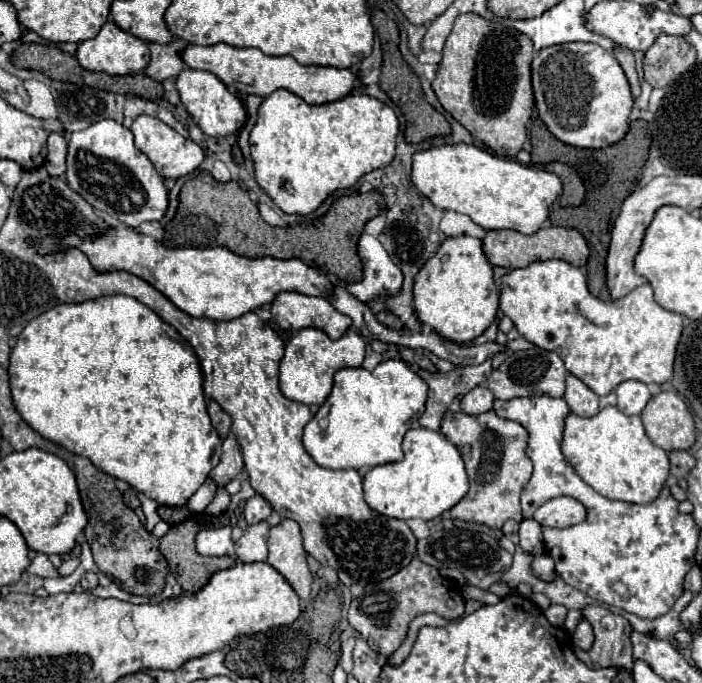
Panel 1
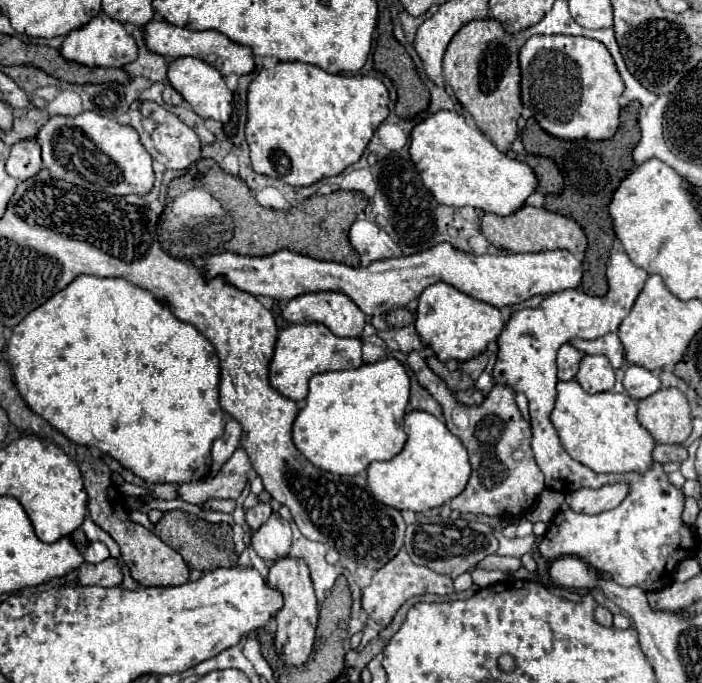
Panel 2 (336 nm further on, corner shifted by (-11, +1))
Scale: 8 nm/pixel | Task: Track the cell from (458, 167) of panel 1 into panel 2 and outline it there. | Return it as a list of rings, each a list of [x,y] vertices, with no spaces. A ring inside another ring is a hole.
[[[442,110],[426,120],[422,120],[410,134],[410,156],[416,164],[416,170],[420,172],[420,178],[424,186],[436,196],[440,204],[462,208],[472,206],[476,210],[482,210],[486,214],[498,214],[498,216],[510,216],[524,208],[528,196],[532,196],[538,190],[538,174],[520,160],[508,158],[502,154],[476,126],[468,124],[464,116],[456,114],[454,110]]]

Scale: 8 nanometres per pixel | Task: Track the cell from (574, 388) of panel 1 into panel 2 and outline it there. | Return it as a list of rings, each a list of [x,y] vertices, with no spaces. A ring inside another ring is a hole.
[[[582,356],[576,380],[588,394],[610,392],[614,388],[614,368],[606,356]]]

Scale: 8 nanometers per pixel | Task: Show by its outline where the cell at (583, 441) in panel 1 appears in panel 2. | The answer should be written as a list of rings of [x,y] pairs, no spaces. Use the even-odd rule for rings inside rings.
[[[576,380],[558,382],[558,398],[552,410],[552,424],[562,440],[564,450],[580,464],[588,466],[594,472],[614,472],[626,474],[636,472],[644,474],[652,468],[652,450],[656,440],[650,432],[638,422],[636,400],[628,394],[616,392],[600,392],[600,394],[586,394]]]

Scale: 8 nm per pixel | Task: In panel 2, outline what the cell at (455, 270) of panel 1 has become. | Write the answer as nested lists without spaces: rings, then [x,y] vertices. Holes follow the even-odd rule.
[[[436,282],[428,286],[418,300],[418,316],[416,316],[416,332],[424,344],[432,346],[434,354],[448,362],[452,360],[470,360],[486,350],[486,346],[500,336],[504,330],[504,318],[500,310],[492,304],[484,304],[474,300],[472,296],[456,290],[446,282]]]

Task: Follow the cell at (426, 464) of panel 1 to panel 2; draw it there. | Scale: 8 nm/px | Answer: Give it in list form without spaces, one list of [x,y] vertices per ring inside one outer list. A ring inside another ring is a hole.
[[[412,410],[404,416],[404,430],[408,434],[404,450],[390,462],[372,462],[368,466],[368,486],[374,498],[396,510],[426,512],[464,492],[472,466],[466,448],[446,424],[428,412]]]

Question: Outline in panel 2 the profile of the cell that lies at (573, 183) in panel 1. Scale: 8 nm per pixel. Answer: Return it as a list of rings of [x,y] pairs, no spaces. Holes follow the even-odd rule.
[[[526,156],[524,162],[538,174],[542,194],[560,194],[564,190],[564,178],[554,160],[544,156]]]

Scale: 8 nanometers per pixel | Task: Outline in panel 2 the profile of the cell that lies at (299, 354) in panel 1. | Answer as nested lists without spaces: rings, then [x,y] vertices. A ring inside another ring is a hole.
[[[292,324],[278,336],[272,364],[270,384],[290,400],[298,402],[308,396],[308,382],[314,374],[328,370],[352,370],[362,366],[362,340],[334,336],[324,324]]]

